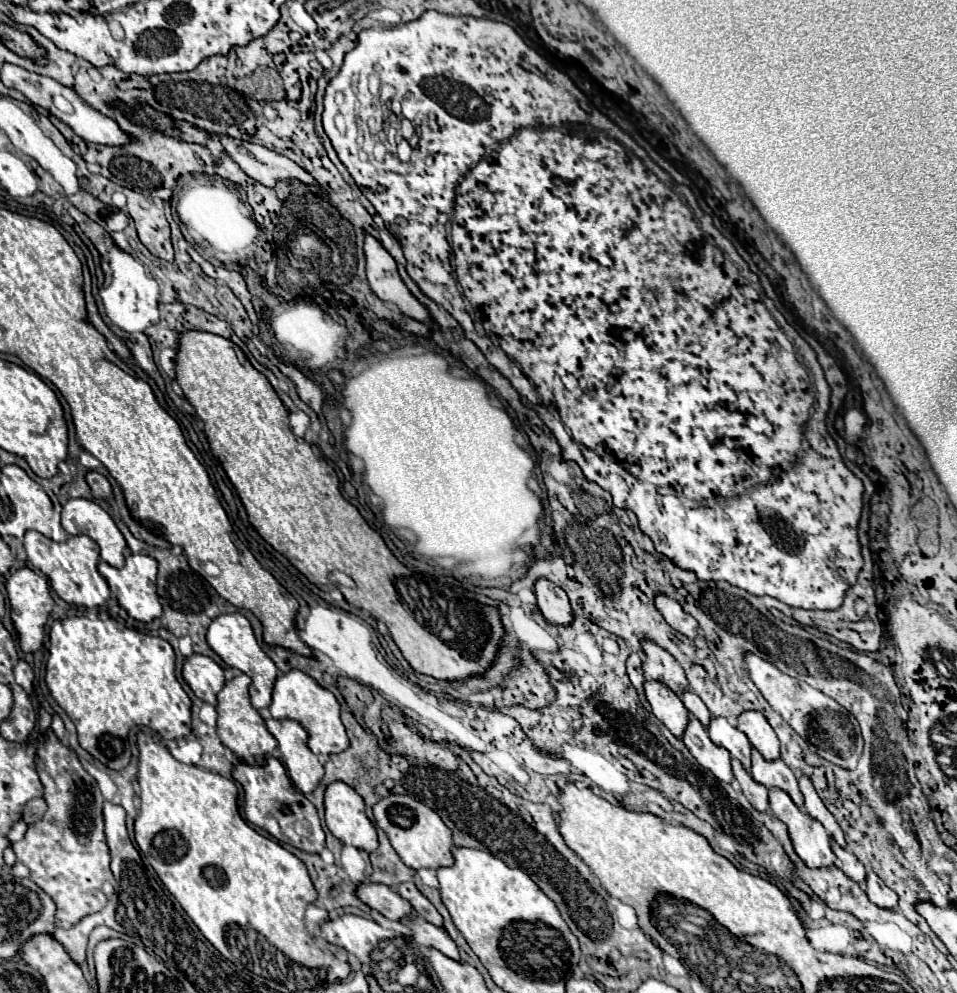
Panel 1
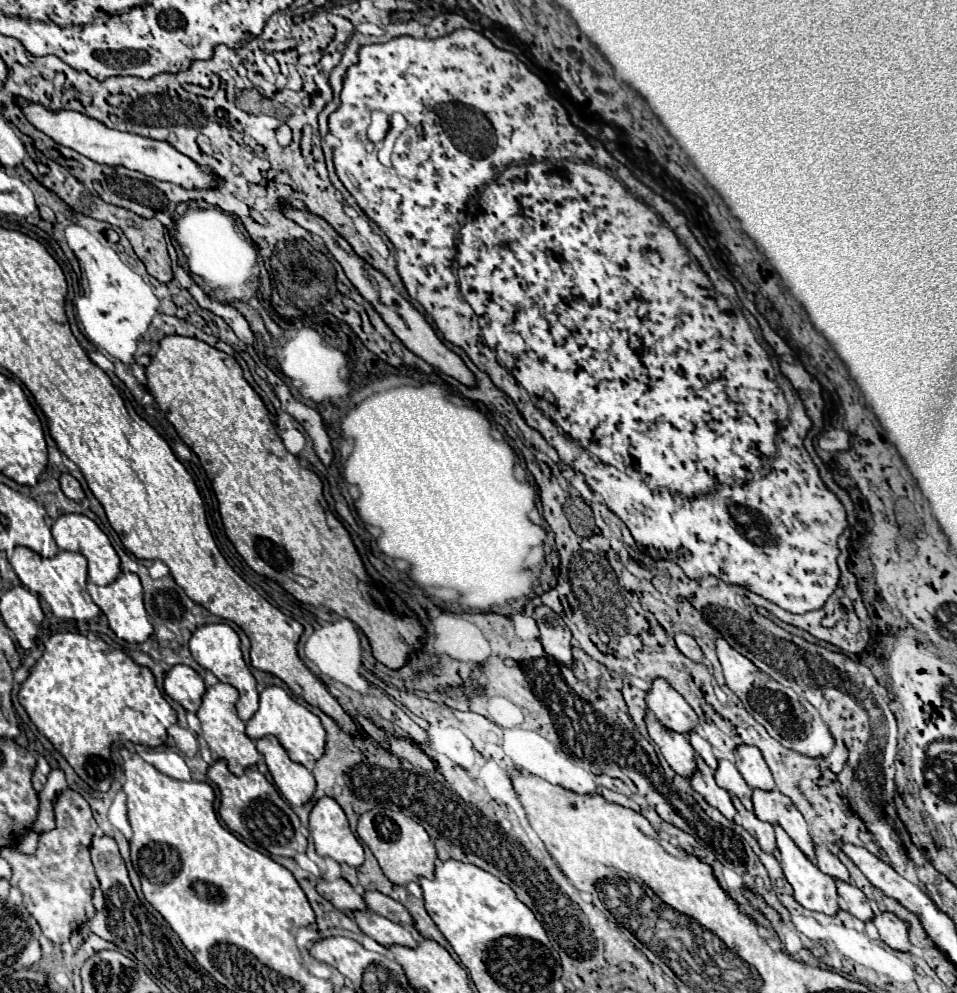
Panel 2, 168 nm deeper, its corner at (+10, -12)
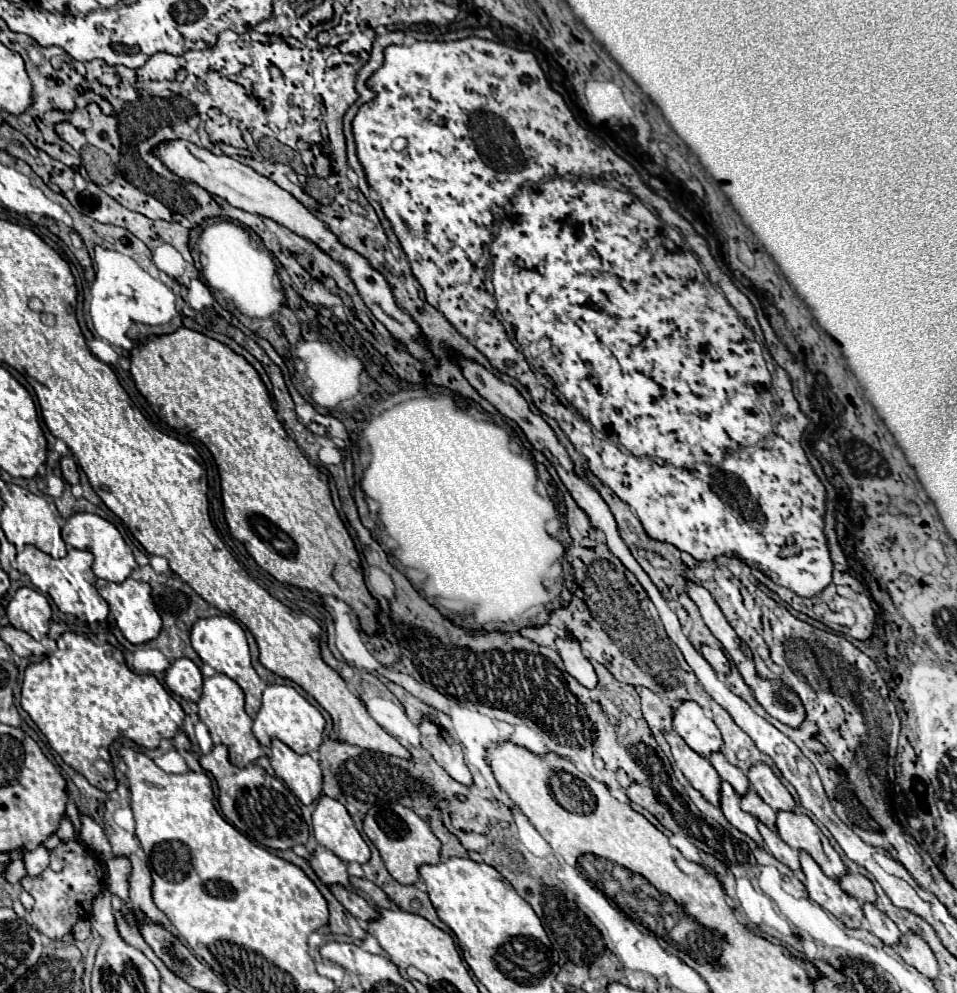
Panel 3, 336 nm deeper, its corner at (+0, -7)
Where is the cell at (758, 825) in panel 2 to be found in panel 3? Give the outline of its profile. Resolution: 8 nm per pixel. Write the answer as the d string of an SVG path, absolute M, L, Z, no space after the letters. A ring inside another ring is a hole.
M758 823L758 831L760 831L762 839L764 839L766 849L768 849L778 861L782 861L784 865L788 865L788 867L802 879L802 869L800 869L800 863L798 863L798 851L794 851L788 843L784 843L784 841L780 839L780 835L778 835L774 829L766 827L764 823Z

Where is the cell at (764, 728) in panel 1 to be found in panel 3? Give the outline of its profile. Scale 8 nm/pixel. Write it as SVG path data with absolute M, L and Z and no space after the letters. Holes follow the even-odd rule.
M756 763L748 771L748 781L750 787L774 809L774 811L792 811L794 809L794 799L790 791L782 785L780 777L766 765L766 763Z

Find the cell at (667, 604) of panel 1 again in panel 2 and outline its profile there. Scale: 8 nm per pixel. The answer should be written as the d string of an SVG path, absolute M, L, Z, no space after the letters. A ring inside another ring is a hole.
M676 634L676 646L678 646L678 650L684 654L684 656L688 656L690 660L694 660L694 662L702 662L704 660L704 654L702 654L702 650L700 650L700 646L696 644L696 640L692 638L692 636L688 636L688 634Z

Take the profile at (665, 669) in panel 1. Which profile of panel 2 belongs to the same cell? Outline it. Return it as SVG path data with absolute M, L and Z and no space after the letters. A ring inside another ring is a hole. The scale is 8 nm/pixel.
M654 680L652 690L646 696L646 704L658 722L674 732L688 734L698 726L696 712L666 680Z

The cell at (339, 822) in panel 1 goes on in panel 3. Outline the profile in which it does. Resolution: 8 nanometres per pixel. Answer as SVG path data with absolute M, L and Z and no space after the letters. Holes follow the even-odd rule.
M322 795L316 811L312 813L312 825L316 841L338 855L342 861L366 863L370 859L370 849L358 829L354 827L352 817L346 807L332 797Z

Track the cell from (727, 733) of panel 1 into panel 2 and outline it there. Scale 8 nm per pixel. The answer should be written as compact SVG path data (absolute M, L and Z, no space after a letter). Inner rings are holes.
M720 760L716 770L716 782L720 788L736 796L746 810L752 812L752 788L744 784L744 778L740 776L740 772L736 772L736 766L732 760Z

